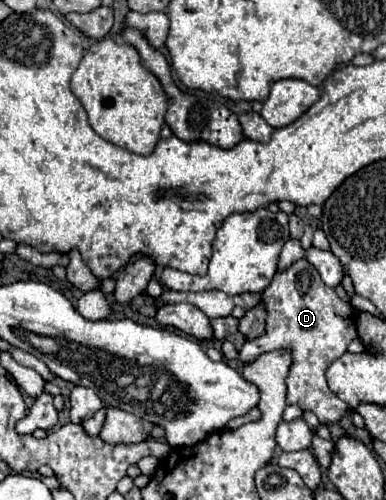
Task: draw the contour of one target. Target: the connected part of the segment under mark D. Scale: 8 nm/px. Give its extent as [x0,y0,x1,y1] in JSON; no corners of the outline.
[239,258,357,424]

